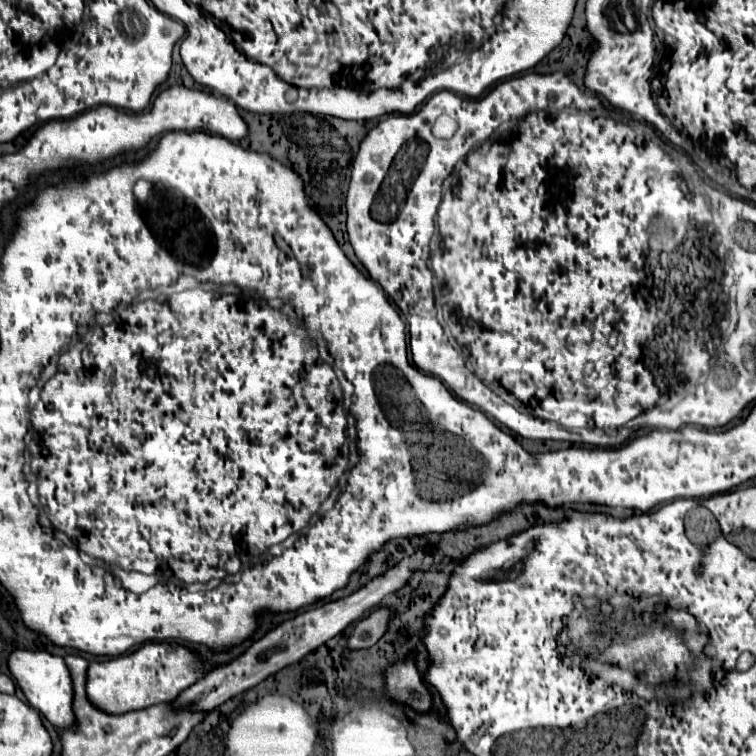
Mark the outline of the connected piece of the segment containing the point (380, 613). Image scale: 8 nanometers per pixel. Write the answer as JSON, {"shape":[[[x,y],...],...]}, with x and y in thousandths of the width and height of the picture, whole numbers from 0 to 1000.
{"shape":[[[501,804],[488,817],[475,820],[470,833],[467,833],[467,841],[459,847],[459,854],[467,860],[493,854],[507,841],[507,836],[512,831],[515,812],[517,812],[515,804]]]}

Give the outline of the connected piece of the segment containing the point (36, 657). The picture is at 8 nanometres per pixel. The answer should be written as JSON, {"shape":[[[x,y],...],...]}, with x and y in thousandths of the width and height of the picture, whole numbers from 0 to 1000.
{"shape":[[[20,860],[12,868],[12,886],[36,921],[38,931],[49,942],[54,942],[70,960],[83,966],[91,966],[91,960],[97,960],[97,897],[91,897],[91,884],[86,881],[86,873],[81,868],[60,860]]]}

